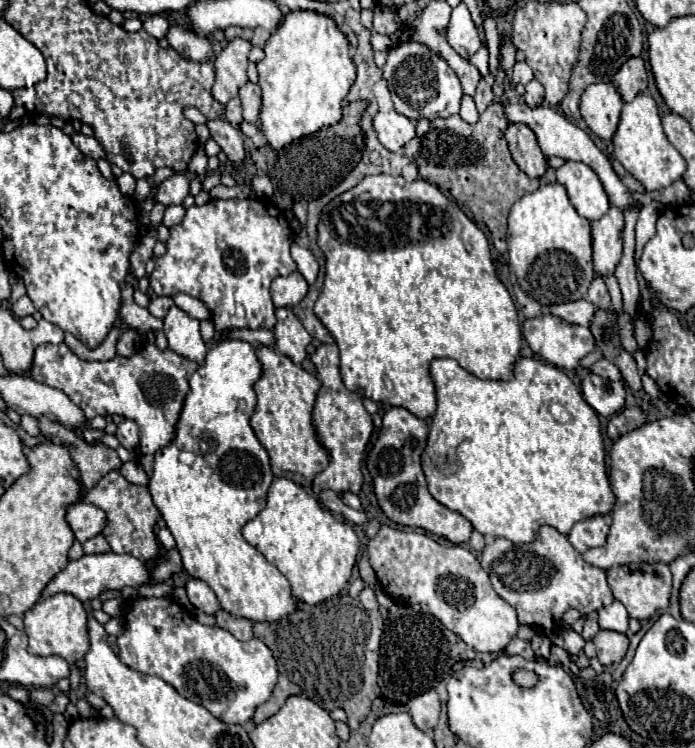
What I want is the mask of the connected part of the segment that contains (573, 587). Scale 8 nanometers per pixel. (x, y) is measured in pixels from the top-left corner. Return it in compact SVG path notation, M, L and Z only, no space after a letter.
M540 526L540 534L530 544L512 544L506 538L496 538L494 544L482 550L480 564L488 572L496 594L516 610L518 622L524 626L540 628L544 634L552 634L562 626L562 616L568 608L576 608L584 616L596 616L596 612L602 606L608 606L614 602L614 596L606 584L606 572L584 562L580 552L572 548L566 536L552 526Z

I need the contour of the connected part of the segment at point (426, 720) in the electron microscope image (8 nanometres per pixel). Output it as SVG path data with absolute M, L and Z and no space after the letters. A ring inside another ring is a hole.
M428 690L428 692L412 698L408 702L408 708L410 708L410 716L412 716L414 724L420 730L424 730L424 732L434 730L438 716L440 716L440 700L438 700L436 690Z

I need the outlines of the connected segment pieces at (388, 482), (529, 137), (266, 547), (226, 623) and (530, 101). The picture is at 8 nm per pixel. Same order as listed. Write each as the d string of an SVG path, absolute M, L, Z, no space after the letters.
M390 408L382 418L382 430L374 442L366 462L374 478L374 492L382 512L400 526L414 526L436 536L442 536L454 544L464 544L470 538L472 524L458 512L438 504L426 488L426 478L420 466L420 454L426 446L428 424L406 408Z
M510 124L504 132L504 138L508 142L514 162L520 166L522 172L526 172L530 178L544 176L544 172L546 172L544 154L540 152L536 136L532 134L532 130L528 126Z
M274 478L272 486L268 488L266 508L242 528L242 536L250 546L254 546L258 552L262 552L262 556L288 578L288 582L292 586L292 596L306 604L320 604L342 592L342 588L348 584L348 580L352 576L358 546L360 546L358 536L354 534L354 530L348 522L336 520L330 512L326 512L316 502L316 498L308 496L302 486L294 484L288 478Z
M218 610L216 620L218 620L220 628L232 632L232 636L236 636L238 640L250 640L252 638L252 622L246 618L236 618L224 610Z
M530 80L530 82L526 84L524 100L526 100L526 104L528 104L530 108L536 108L536 106L542 104L542 100L544 100L544 88L542 88L542 84L540 84L538 80Z

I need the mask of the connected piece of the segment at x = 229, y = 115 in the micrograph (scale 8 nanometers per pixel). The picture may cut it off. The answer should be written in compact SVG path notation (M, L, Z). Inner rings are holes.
M232 98L228 104L226 104L226 120L232 124L232 126L238 126L242 122L242 104L238 98Z

